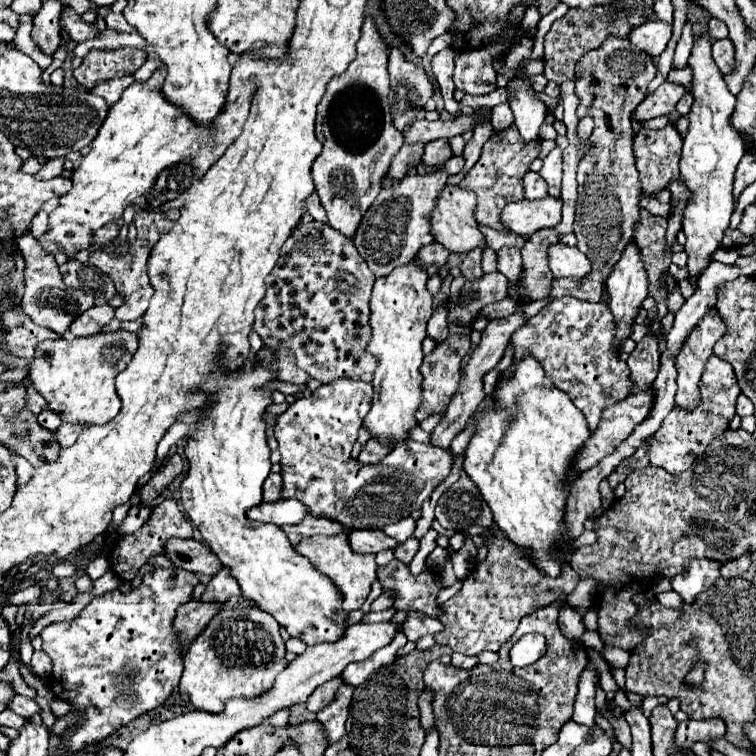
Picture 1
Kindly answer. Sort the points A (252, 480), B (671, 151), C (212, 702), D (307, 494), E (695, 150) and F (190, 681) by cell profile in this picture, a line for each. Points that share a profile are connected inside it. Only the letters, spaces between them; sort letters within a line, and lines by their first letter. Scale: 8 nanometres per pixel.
A
B
C F
D
E

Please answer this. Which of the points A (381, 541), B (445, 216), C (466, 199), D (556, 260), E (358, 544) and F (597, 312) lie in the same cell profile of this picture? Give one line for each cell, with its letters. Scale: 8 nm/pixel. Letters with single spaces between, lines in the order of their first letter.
A E
B C
D
F

